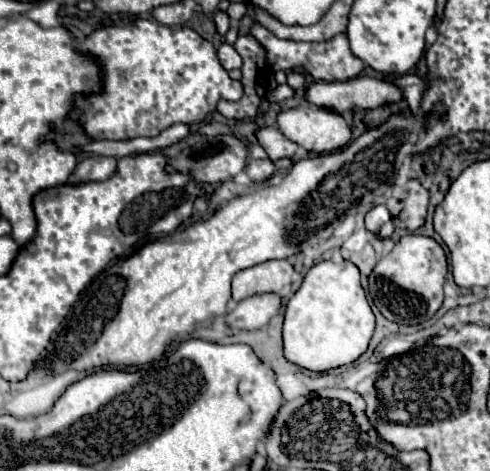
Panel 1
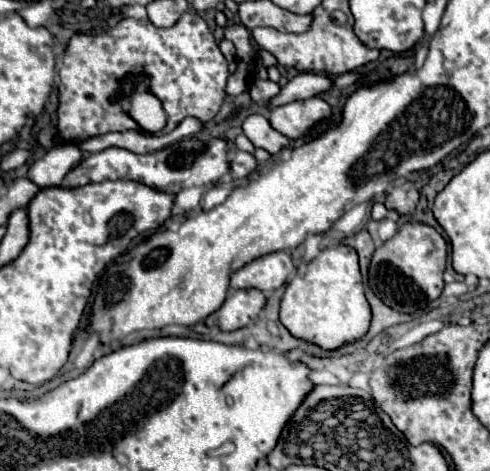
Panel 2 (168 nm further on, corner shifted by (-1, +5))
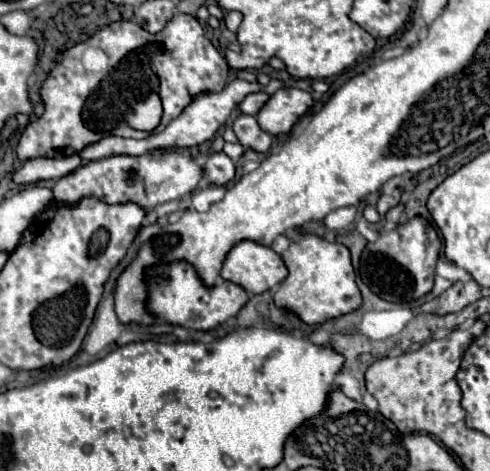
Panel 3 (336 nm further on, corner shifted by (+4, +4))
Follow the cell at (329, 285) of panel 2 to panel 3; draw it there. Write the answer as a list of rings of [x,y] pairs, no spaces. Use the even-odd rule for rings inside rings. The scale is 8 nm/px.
[[[304,233],[298,241],[290,241],[288,249],[282,253],[282,259],[288,267],[288,277],[274,293],[274,303],[278,307],[288,307],[308,325],[322,323],[360,307],[362,297],[354,279],[350,251],[346,245],[330,243],[318,235]]]

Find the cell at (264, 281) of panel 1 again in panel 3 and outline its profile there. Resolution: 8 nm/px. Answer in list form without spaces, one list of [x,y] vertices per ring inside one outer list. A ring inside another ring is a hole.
[[[240,241],[226,255],[220,275],[226,281],[244,287],[248,293],[264,293],[282,283],[288,269],[282,257],[270,247],[254,241]]]

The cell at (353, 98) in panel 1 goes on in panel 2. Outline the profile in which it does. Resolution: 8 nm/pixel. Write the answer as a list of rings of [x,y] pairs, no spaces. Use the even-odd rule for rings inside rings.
[[[297,74],[289,84],[269,102],[269,108],[293,102],[293,100],[307,100],[313,96],[321,96],[333,88],[333,80],[323,74]]]

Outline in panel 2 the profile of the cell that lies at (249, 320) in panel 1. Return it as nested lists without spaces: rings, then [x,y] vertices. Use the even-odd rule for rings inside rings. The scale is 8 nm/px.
[[[235,290],[231,296],[227,296],[225,304],[219,308],[219,320],[217,320],[217,312],[213,312],[205,324],[207,326],[217,326],[221,330],[239,330],[249,326],[249,322],[253,322],[259,312],[265,308],[265,294],[261,290]]]

